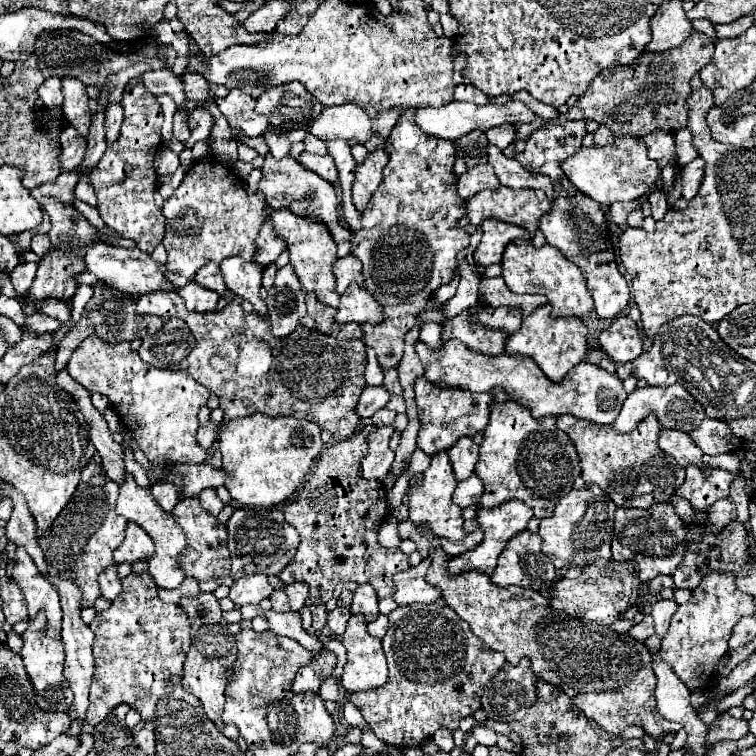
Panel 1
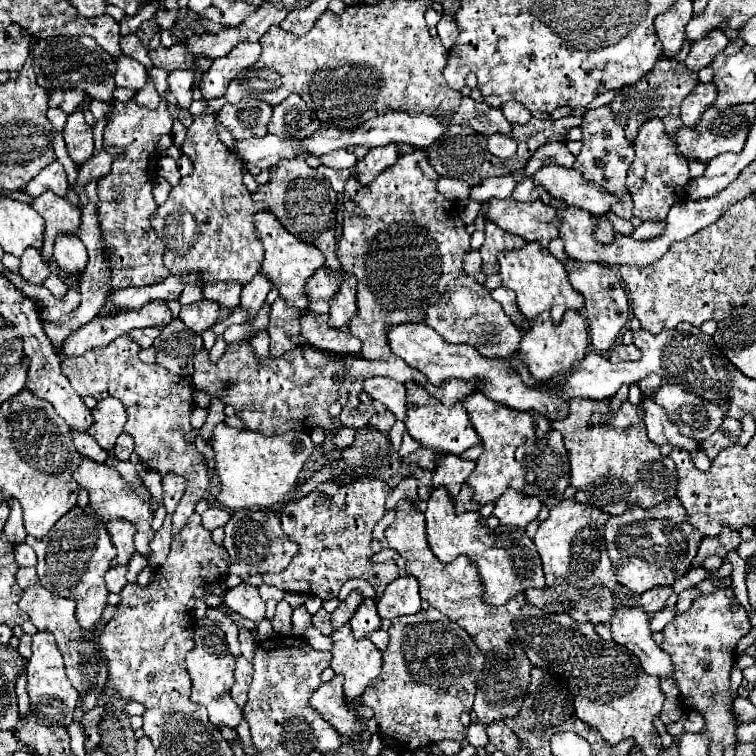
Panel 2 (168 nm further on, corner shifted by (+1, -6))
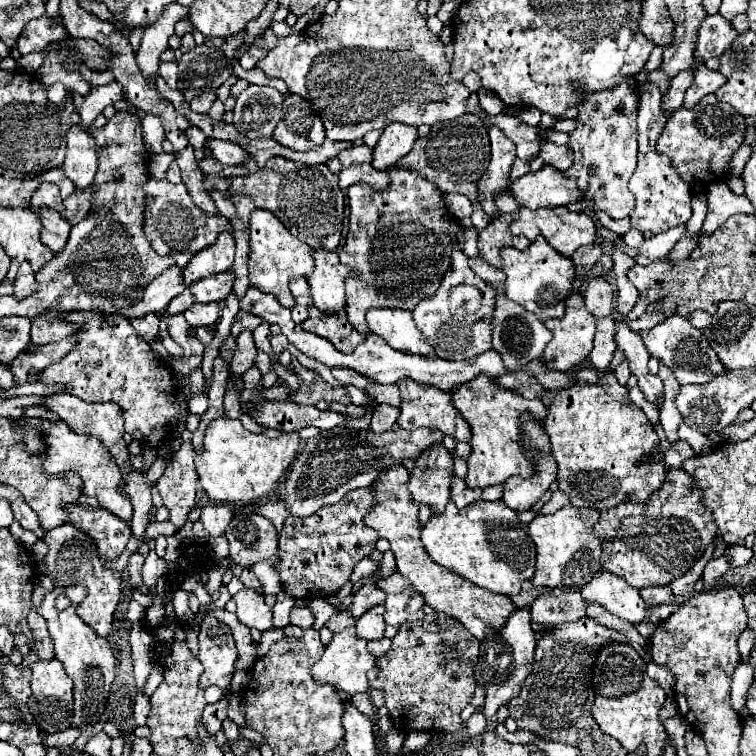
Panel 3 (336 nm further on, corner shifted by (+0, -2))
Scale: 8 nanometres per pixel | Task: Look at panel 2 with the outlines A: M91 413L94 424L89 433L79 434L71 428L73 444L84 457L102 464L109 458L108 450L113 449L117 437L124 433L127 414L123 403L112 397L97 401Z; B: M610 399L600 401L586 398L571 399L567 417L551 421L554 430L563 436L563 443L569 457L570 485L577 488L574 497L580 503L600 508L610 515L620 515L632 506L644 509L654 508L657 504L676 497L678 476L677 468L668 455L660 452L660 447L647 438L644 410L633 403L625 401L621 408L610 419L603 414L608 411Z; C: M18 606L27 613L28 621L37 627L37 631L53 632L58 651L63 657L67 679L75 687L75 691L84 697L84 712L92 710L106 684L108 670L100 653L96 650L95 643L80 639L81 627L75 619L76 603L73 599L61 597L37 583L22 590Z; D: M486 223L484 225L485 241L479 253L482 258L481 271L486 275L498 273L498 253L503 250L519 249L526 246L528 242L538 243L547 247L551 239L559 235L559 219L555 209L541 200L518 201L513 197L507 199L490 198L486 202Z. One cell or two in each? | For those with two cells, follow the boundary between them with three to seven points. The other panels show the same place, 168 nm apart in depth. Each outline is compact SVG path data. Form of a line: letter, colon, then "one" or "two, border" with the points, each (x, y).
A: two, border (87, 433), (97, 443), (107, 451)
B: one
C: one
D: two, border (486, 221), (492, 221), (506, 231), (519, 235), (527, 242)

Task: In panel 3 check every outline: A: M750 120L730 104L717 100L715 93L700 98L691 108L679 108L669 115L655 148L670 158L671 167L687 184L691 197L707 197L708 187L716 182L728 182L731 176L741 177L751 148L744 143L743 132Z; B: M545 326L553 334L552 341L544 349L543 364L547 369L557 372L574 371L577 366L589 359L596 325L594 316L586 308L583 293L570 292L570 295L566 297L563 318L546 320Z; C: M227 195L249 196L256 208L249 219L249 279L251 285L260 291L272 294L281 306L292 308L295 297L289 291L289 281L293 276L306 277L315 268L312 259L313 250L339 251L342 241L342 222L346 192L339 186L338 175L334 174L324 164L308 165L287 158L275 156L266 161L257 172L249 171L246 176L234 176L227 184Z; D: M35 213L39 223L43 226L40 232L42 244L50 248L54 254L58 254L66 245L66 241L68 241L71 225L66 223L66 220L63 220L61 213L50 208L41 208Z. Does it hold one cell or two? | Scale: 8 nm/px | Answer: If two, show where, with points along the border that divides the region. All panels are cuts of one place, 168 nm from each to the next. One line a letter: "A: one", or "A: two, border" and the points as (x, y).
A: two, border (743, 142), (729, 160), (728, 172), (731, 175)
B: one
C: two, border (256, 208), (264, 207), (269, 209), (292, 235), (295, 235), (313, 249)
D: one

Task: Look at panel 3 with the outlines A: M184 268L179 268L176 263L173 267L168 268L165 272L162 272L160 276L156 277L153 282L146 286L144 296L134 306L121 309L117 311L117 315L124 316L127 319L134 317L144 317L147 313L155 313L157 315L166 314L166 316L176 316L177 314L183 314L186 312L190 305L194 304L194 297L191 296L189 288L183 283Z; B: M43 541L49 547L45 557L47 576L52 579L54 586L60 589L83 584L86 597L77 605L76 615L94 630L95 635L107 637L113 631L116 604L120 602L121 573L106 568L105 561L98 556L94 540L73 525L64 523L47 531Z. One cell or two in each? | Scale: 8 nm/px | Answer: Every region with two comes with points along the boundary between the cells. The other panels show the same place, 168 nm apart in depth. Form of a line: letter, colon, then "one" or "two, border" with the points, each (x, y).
A: two, border (188, 288), (179, 293), (163, 309), (164, 312)
B: one

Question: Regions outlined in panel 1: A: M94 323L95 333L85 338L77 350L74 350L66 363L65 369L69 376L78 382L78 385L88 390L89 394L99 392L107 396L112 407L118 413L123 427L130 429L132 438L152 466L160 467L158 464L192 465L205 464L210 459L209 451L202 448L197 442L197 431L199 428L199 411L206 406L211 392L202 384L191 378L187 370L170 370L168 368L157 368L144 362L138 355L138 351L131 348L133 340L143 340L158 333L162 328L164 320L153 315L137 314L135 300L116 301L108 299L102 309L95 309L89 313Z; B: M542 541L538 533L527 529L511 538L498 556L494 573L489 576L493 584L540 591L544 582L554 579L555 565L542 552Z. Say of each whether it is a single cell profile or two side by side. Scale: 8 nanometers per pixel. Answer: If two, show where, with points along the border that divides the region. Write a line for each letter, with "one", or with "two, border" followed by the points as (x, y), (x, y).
A: two, border (94, 333), (112, 343), (125, 340), (129, 342)
B: one

